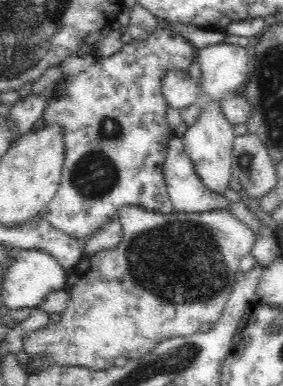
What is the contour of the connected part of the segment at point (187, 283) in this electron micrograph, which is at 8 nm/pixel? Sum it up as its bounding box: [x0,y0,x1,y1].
[22,205,256,370]

